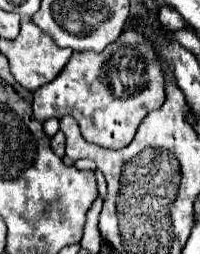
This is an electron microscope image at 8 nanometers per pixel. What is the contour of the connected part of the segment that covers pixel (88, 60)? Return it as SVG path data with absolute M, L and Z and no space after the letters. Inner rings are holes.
M124 30L120 38L116 38L102 52L74 52L68 66L52 80L50 84L36 90L32 96L34 118L38 122L46 122L48 118L64 118L72 116L86 142L104 146L104 148L124 148L132 142L140 122L152 110L158 110L164 104L164 70L160 60L154 56L152 42L144 38L144 34L136 30ZM106 72L130 72L134 76L132 82L120 82L118 78L118 94L112 84L104 82Z

